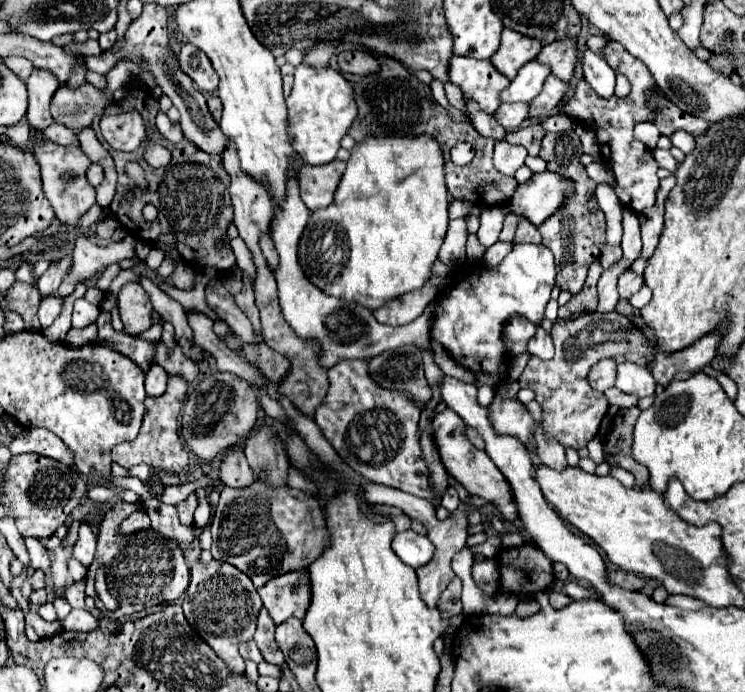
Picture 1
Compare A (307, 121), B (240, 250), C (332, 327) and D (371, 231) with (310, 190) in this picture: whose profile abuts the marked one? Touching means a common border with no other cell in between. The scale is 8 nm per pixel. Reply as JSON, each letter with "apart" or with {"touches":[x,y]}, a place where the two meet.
{"A":{"touches":[320,165]},"B":"apart","C":{"touches":[300,197]},"D":{"touches":[335,191]}}

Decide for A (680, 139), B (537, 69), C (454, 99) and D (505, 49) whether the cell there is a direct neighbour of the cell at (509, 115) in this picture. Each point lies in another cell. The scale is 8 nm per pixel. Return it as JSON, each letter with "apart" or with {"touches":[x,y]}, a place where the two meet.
{"A":"apart","B":{"touches":[513,102]},"C":"apart","D":"apart"}

